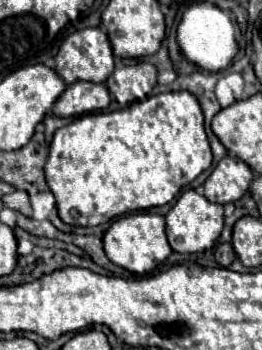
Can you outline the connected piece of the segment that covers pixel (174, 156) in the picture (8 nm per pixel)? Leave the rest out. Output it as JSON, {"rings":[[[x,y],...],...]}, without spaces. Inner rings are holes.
{"rings":[[[187,90],[153,94],[143,102],[115,110],[83,114],[59,128],[49,146],[45,164],[47,184],[57,200],[59,218],[71,226],[97,226],[117,216],[163,206],[171,202],[185,184],[193,182],[211,166],[211,148],[203,128],[203,112],[197,98]]]}

